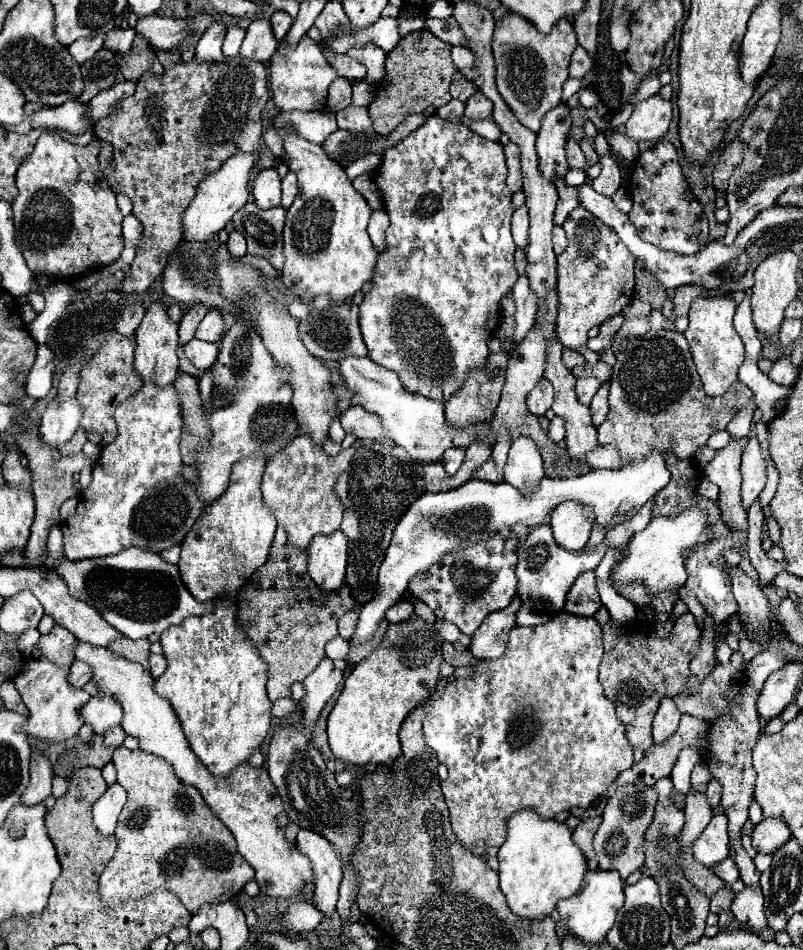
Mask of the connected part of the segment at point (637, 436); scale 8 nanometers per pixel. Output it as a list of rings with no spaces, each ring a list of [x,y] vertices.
[[[650,330],[646,336],[634,338],[616,354],[612,370],[610,412],[598,428],[598,442],[618,446],[624,462],[640,460],[652,450],[692,458],[714,432],[724,430],[736,412],[752,400],[750,388],[742,382],[734,382],[724,396],[706,396],[686,338],[676,330]]]

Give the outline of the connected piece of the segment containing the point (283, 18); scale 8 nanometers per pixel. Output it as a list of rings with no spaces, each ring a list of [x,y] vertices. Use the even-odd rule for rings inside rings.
[[[274,12],[270,22],[272,22],[272,32],[278,40],[282,40],[288,34],[290,26],[292,26],[292,18],[286,12]]]

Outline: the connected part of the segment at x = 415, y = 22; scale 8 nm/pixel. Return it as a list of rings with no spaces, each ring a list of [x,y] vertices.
[[[398,18],[398,32],[400,36],[406,36],[410,32],[424,30],[426,20],[424,18]]]

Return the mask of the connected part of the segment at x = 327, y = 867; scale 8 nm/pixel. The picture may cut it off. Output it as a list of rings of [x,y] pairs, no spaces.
[[[300,830],[298,832],[298,850],[310,858],[312,870],[314,870],[314,908],[318,908],[326,918],[330,918],[338,904],[338,892],[342,882],[342,868],[340,860],[336,858],[336,852],[328,840],[322,836],[316,836],[316,832]]]

